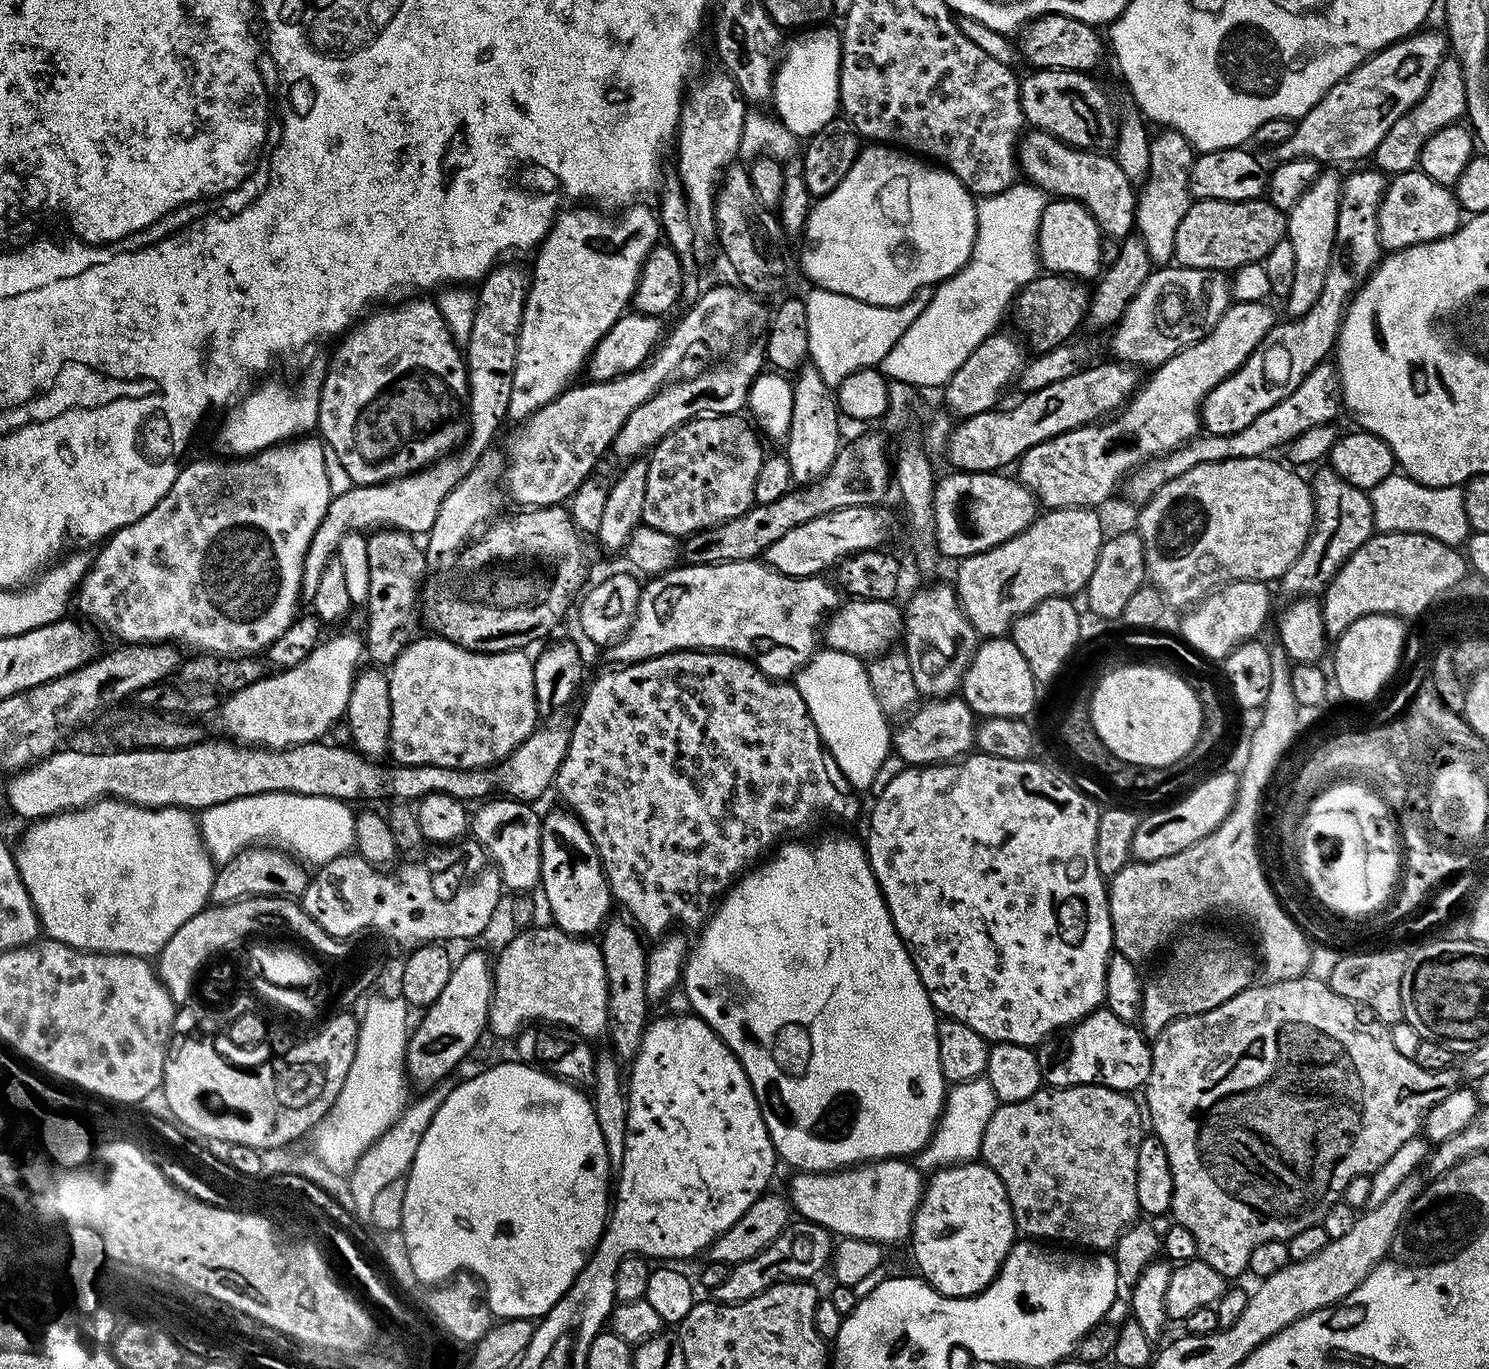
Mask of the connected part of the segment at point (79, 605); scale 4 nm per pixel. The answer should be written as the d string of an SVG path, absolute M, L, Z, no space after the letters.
M304 436L272 445L251 456L185 463L180 469L178 478L174 478L174 486L170 486L170 490L160 499L158 506L150 510L150 514L138 518L138 522L130 526L113 532L103 541L104 549L94 556L87 574L74 593L74 608L81 612L77 613L95 622L105 633L108 631L110 635L117 636L117 641L125 645L169 643L183 646L185 649L196 648L192 650L200 654L217 656L251 656L263 653L274 642L274 638L280 637L296 619L298 615L296 607L301 607L302 604L300 583L306 546L310 546L310 538L314 538L314 530L318 530L318 522L322 522L333 497L330 492L330 482L327 481L324 447L325 444L319 437Z

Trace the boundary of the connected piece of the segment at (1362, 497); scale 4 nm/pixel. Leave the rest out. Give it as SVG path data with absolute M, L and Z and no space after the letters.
M1327 466L1315 469L1314 476L1310 478L1312 497L1315 500L1315 522L1310 538L1302 550L1302 554L1291 564L1290 570L1280 579L1280 586L1290 594L1289 596L1311 595L1323 593L1325 586L1332 580L1337 570L1348 560L1350 554L1362 546L1374 534L1373 508L1371 497L1361 488L1350 486L1344 479L1339 478L1332 468Z

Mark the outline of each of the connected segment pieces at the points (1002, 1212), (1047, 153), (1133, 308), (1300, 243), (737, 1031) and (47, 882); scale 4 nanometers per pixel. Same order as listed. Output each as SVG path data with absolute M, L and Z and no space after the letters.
M969 1162L966 1164L953 1164L950 1168L942 1168L938 1172L931 1173L924 1190L924 1196L920 1199L920 1208L916 1212L916 1220L912 1224L910 1245L912 1244L912 1252L916 1255L916 1264L920 1267L918 1269L919 1275L933 1288L937 1288L942 1295L977 1296L996 1277L1017 1236L1016 1224L1012 1220L1010 1202L1006 1198L1006 1186L1002 1186L1002 1178L998 1178L998 1174L994 1174L994 1170L990 1170L990 1166L986 1166L982 1162Z
M1032 130L1018 145L1018 168L1027 183L1041 188L1049 197L1079 202L1096 219L1107 239L1120 242L1134 232L1138 192L1111 155L1100 150L1072 148L1049 132Z
M1160 266L1152 270L1111 329L1117 361L1155 370L1191 344L1196 344L1222 318L1232 300L1227 275L1218 270Z
M1324 170L1316 177L1316 181L1294 202L1294 206L1287 212L1288 235L1286 239L1290 246L1294 246L1294 287L1286 298L1288 304L1288 316L1299 318L1305 316L1310 309L1318 302L1322 290L1326 286L1326 274L1330 270L1330 254L1334 250L1334 230L1338 230L1338 206L1340 205L1341 177L1335 176L1335 171Z
M824 836L809 844L784 842L759 866L744 873L716 905L707 924L699 929L696 942L691 945L684 963L682 986L690 998L692 1012L720 1035L722 1042L746 1070L750 1086L760 1103L762 1118L770 1134L776 1155L801 1172L834 1172L869 1160L912 1158L924 1149L944 1111L946 1081L938 1058L938 1013L933 1008L914 970L914 962L890 918L882 890L874 878L863 843L852 836Z
M267 792L266 794L254 794L234 798L230 802L222 802L218 806L210 806L199 813L200 828L191 811L187 808L140 808L137 804L129 804L126 800L105 798L95 800L84 808L76 808L72 812L60 812L57 816L45 816L31 825L32 828L20 840L20 845L15 845L14 855L16 865L20 871L22 882L34 902L34 910L40 919L40 927L43 935L50 940L57 940L71 948L80 948L84 952L121 952L131 956L155 957L174 938L174 930L182 926L194 914L198 914L209 903L212 895L212 883L217 874L217 869L212 868L212 860L208 852L217 860L217 865L223 866L229 860L234 859L244 848L253 846L275 846L293 856L308 866L319 866L330 862L339 856L349 855L354 848L354 822L356 817L353 809L345 801L326 798L325 796L307 796L306 794L294 794L293 792Z

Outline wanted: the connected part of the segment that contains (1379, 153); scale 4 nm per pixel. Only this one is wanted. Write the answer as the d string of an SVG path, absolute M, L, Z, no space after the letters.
M1446 58L1438 70L1434 70L1434 78L1426 94L1422 94L1419 102L1402 114L1402 118L1398 118L1390 130L1386 130L1386 138L1382 138L1374 153L1375 167L1385 174L1413 171L1419 165L1422 146L1426 146L1426 141L1433 134L1438 134L1438 130L1446 130L1446 126L1463 121L1466 110L1466 91L1459 62L1455 58Z

